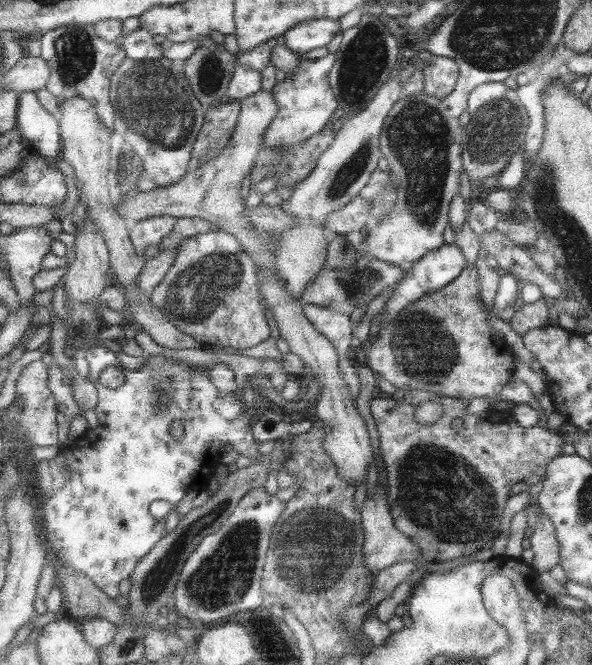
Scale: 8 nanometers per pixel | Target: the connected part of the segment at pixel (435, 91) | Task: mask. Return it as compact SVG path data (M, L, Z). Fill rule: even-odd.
M431 56L423 70L423 95L443 99L454 90L458 78L457 64L449 58Z

